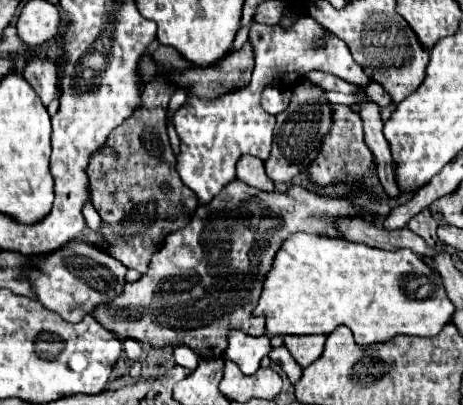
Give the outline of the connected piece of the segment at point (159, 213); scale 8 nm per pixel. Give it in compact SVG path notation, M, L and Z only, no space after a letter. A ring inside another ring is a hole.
M159 75L141 89L141 105L117 127L105 145L93 153L87 175L89 195L103 225L99 231L85 229L77 241L87 241L111 257L119 259L127 269L147 271L147 265L163 243L165 235L185 227L197 209L197 197L181 183L175 169L175 155L167 137L167 103L173 95L173 83Z

